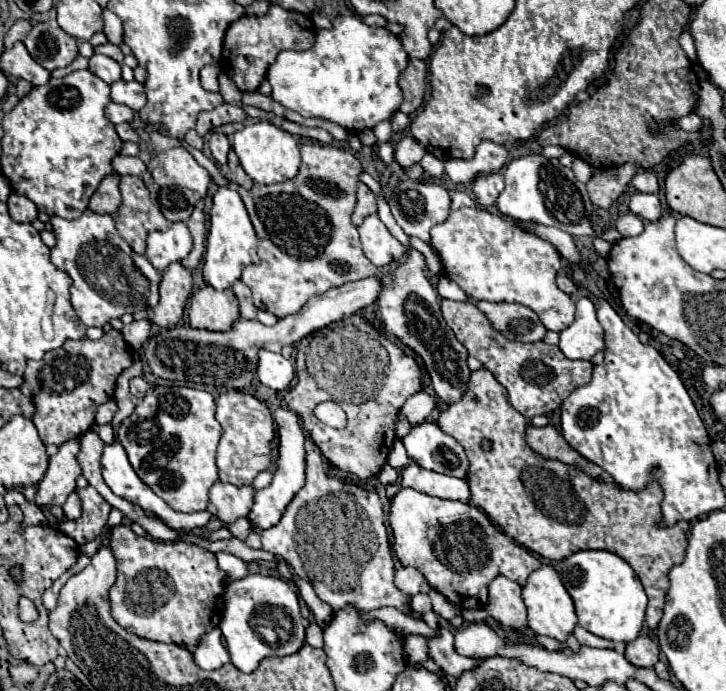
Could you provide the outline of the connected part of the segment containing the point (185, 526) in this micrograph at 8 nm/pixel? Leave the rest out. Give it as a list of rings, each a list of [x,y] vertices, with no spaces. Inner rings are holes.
[[[117,441],[111,443],[111,445],[105,445],[105,449],[103,449],[103,461],[101,461],[101,473],[103,473],[105,483],[109,485],[109,489],[111,489],[117,497],[123,497],[123,499],[127,499],[127,501],[133,503],[133,505],[139,505],[141,509],[151,511],[163,525],[167,525],[167,527],[173,529],[173,531],[193,531],[193,529],[197,529],[197,527],[203,527],[203,525],[207,523],[207,517],[211,517],[209,511],[199,511],[199,513],[191,513],[191,515],[173,511],[161,497],[157,497],[155,493],[151,493],[151,489],[147,489],[147,485],[143,485],[143,481],[139,481],[137,473],[131,469],[131,463],[127,461],[125,449],[123,449]]]

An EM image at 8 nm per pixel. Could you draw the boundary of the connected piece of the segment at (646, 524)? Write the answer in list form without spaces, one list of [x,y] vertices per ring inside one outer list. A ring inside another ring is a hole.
[[[487,371],[471,373],[463,401],[447,407],[437,425],[455,437],[471,463],[467,483],[471,501],[485,511],[495,527],[527,551],[559,561],[585,549],[603,549],[625,559],[637,573],[649,597],[645,623],[655,629],[663,617],[671,567],[683,563],[689,523],[661,527],[663,491],[649,485],[643,493],[617,489],[615,483],[599,483],[583,471],[539,457],[525,443],[527,419],[509,405],[507,389]],[[481,435],[491,441],[489,451],[481,451]]]

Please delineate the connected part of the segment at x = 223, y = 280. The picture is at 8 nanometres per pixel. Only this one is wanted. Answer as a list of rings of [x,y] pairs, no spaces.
[[[219,187],[213,195],[213,207],[209,213],[209,237],[205,249],[205,263],[203,263],[203,279],[217,291],[229,289],[239,277],[243,267],[259,263],[257,257],[257,235],[247,215],[247,209],[235,189]]]

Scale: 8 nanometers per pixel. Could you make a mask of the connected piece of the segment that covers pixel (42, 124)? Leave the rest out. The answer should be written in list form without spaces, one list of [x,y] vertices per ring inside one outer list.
[[[89,69],[73,71],[63,79],[51,79],[47,85],[33,87],[31,93],[3,117],[5,135],[1,171],[9,179],[11,189],[29,197],[37,209],[45,211],[47,215],[59,215],[63,219],[81,217],[99,181],[113,171],[111,159],[121,149],[121,139],[117,137],[113,123],[109,123],[105,117],[105,107],[109,101],[109,85]]]

